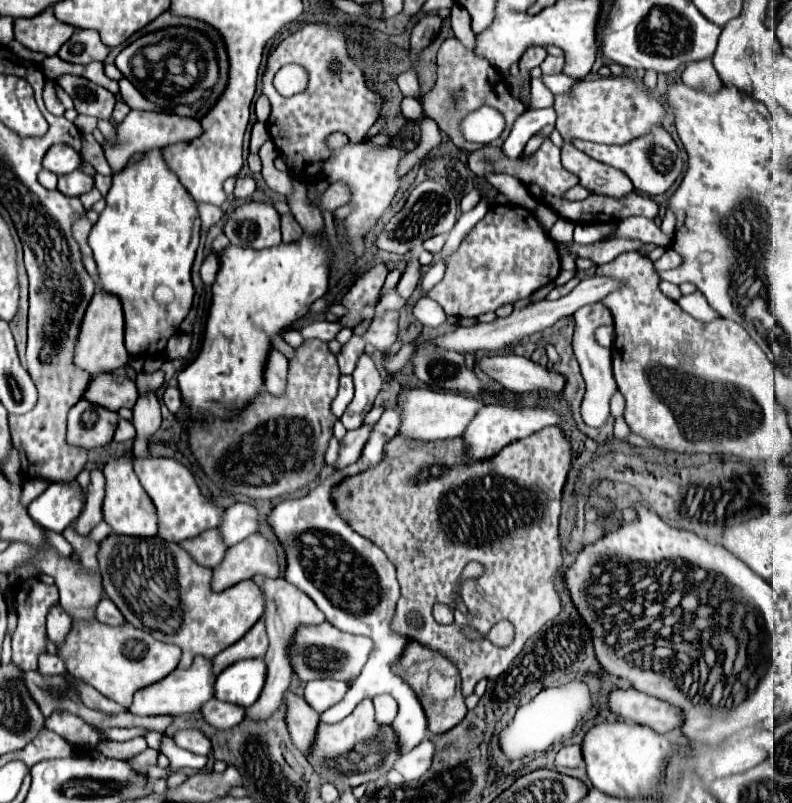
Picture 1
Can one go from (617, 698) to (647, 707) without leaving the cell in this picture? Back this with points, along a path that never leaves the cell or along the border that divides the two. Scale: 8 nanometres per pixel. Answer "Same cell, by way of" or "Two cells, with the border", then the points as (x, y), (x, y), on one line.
Same cell, by way of (632, 699)

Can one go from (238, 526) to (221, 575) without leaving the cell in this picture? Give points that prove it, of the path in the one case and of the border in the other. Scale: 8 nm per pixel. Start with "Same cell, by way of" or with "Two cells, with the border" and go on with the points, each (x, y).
Two cells, with the border (227, 547), (235, 546), (236, 544), (238, 544), (238, 542), (242, 542), (242, 540), (248, 538), (248, 536), (252, 536), (252, 534), (258, 533)

